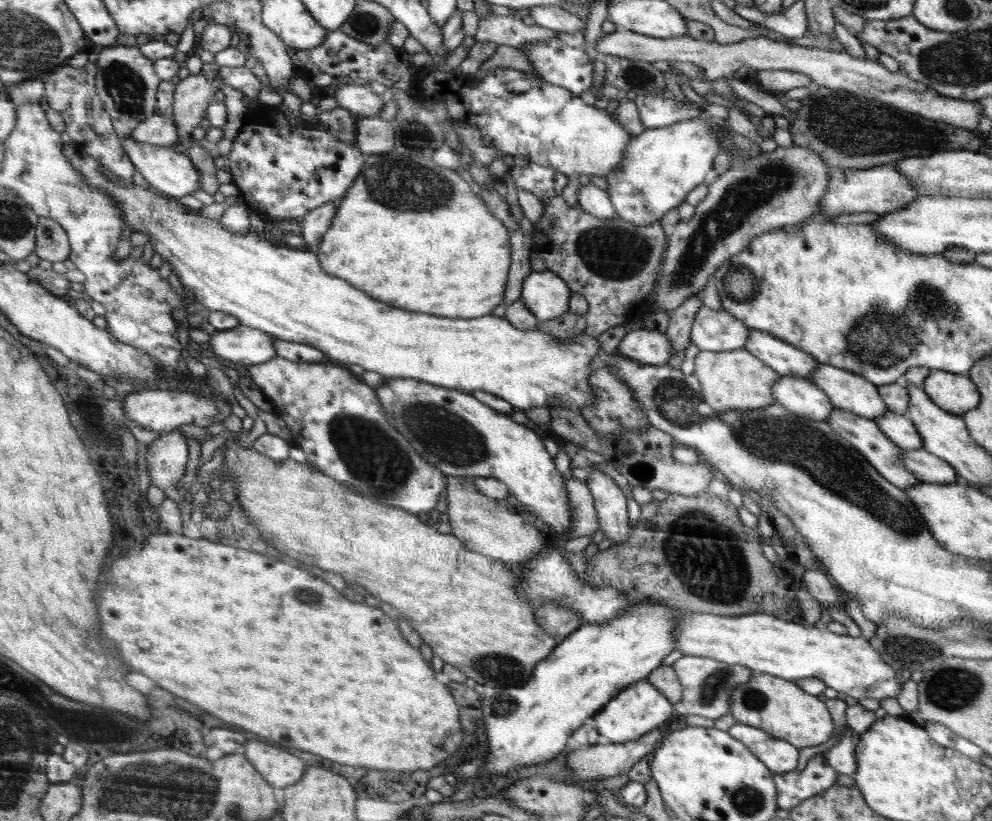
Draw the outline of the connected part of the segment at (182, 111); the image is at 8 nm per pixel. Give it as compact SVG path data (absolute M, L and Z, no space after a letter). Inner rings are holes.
M202 73L190 75L177 82L173 116L178 120L182 133L191 134L202 126L212 96L214 90Z

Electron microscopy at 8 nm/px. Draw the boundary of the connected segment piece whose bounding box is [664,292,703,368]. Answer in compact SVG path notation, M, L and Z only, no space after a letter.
M700 292L683 302L670 314L670 320L664 333L674 343L675 355L672 355L668 366L680 368L686 348L690 346L689 334L695 319L696 311L703 305Z

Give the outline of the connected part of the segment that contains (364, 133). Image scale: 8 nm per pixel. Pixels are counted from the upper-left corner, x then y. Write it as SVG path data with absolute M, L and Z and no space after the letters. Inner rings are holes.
M365 117L357 124L354 143L364 156L388 153L394 150L394 130L390 121L382 117Z

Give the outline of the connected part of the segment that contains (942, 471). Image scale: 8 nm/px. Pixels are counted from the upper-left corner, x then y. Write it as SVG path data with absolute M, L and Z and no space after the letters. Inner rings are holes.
M923 448L916 450L903 449L902 463L908 472L918 476L924 483L954 483L956 470L948 462L926 452Z

